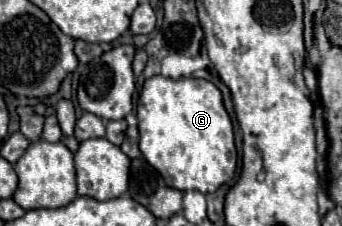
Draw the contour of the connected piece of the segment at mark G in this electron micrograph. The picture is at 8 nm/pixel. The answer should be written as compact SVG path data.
M155 75L143 83L137 101L137 121L139 121L139 147L143 157L153 165L167 181L169 187L189 191L201 189L201 193L213 193L219 185L231 181L237 167L237 149L233 139L231 119L223 107L221 91L207 79L167 79Z

